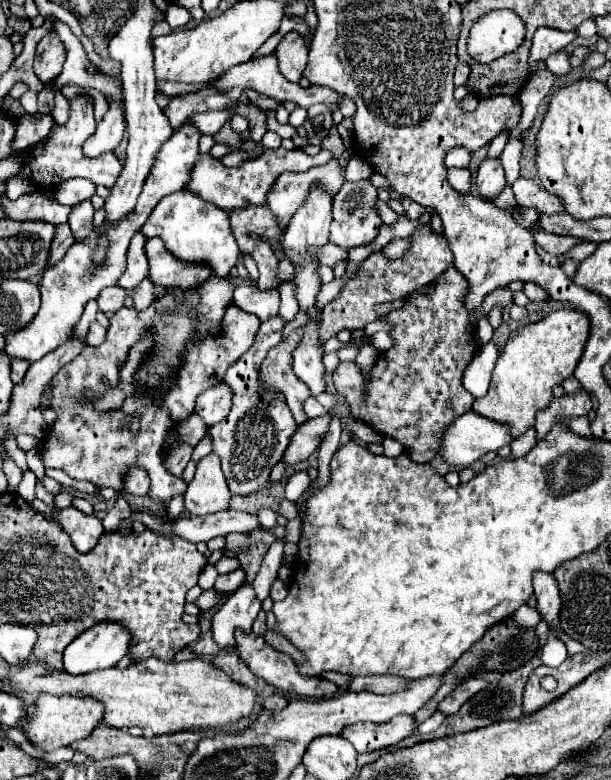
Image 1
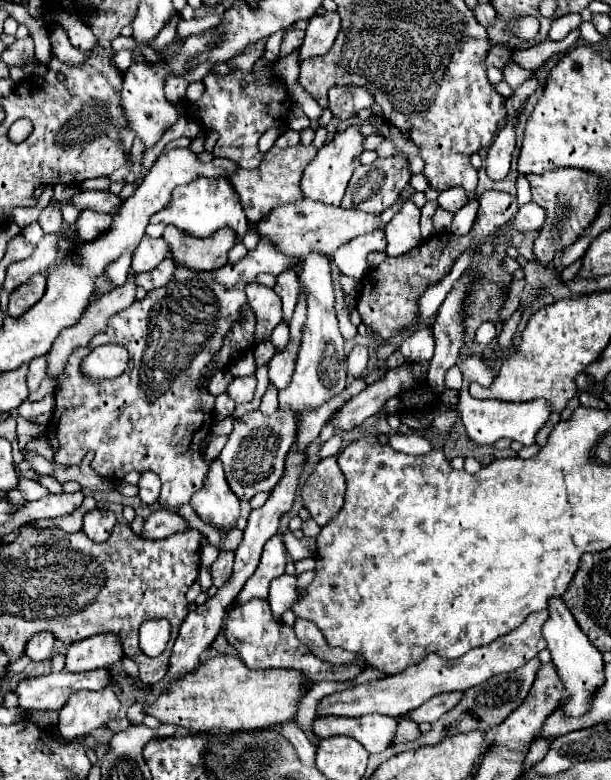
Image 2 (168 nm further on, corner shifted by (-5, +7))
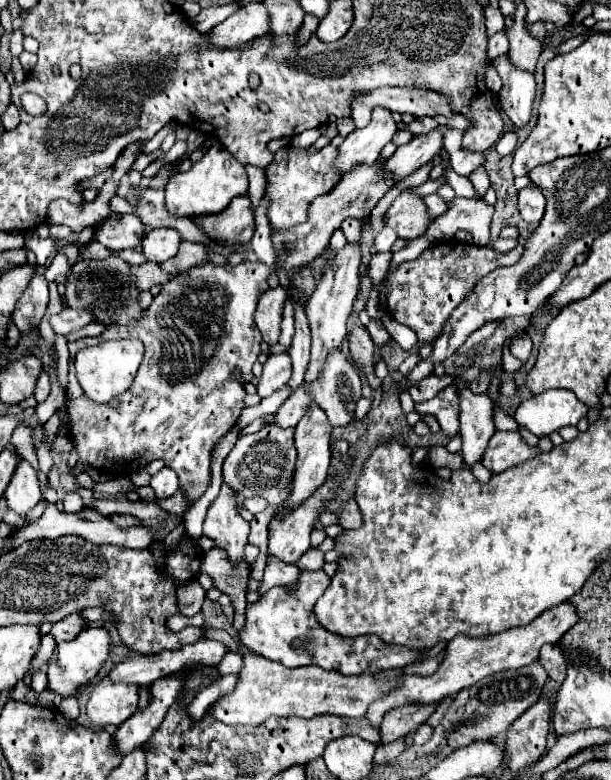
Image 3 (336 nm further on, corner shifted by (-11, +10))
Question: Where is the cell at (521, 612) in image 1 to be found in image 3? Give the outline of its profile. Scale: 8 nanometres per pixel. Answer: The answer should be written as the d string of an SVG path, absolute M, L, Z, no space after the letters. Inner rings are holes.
M564 603L558 607L548 609L548 613L542 613L532 621L532 625L526 625L524 629L508 629L508 633L500 633L500 637L484 637L484 641L472 641L472 637L454 637L446 649L444 649L444 659L438 665L438 669L432 675L404 675L402 685L396 685L396 689L390 689L384 693L384 697L376 699L370 707L366 717L372 721L372 725L380 725L384 713L390 709L418 703L418 705L428 705L434 701L442 701L448 695L456 695L458 691L472 687L476 681L482 677L488 677L492 673L504 671L504 669L520 669L528 663L534 663L538 659L540 647L544 643L558 643L562 635L576 625L578 615L572 609L572 605Z

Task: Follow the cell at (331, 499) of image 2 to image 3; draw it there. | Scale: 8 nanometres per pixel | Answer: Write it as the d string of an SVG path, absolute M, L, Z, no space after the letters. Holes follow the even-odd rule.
M350 497L346 501L346 507L342 507L340 511L336 511L338 515L338 523L344 527L344 529L356 529L362 525L362 515L360 515L360 509L354 501L354 497Z

